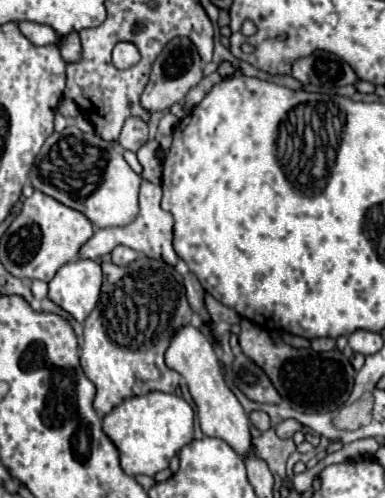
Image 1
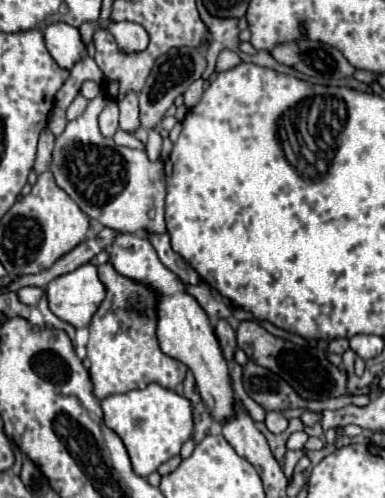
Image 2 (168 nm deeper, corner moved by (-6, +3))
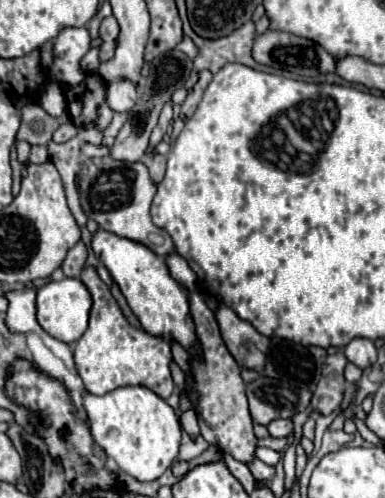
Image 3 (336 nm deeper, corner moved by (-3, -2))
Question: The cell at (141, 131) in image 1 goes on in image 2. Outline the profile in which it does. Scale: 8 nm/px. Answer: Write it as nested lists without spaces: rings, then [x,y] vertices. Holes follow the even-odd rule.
[[[130,92],[122,100],[118,100],[118,108],[120,108],[120,128],[124,132],[132,132],[132,130],[140,128],[138,96],[134,92]]]

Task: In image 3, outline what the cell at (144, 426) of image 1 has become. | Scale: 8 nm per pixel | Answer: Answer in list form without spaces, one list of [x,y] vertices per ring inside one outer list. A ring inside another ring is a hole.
[[[119,387],[105,395],[85,395],[85,411],[95,443],[137,481],[161,477],[177,459],[181,425],[173,407],[147,387]]]

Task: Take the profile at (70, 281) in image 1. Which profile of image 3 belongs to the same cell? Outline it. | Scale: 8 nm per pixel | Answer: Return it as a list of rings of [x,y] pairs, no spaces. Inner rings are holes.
[[[65,277],[61,281],[51,281],[37,289],[37,319],[39,319],[41,327],[51,337],[63,339],[65,343],[77,341],[85,333],[91,305],[93,305],[91,293],[85,287],[85,283],[77,277]]]

